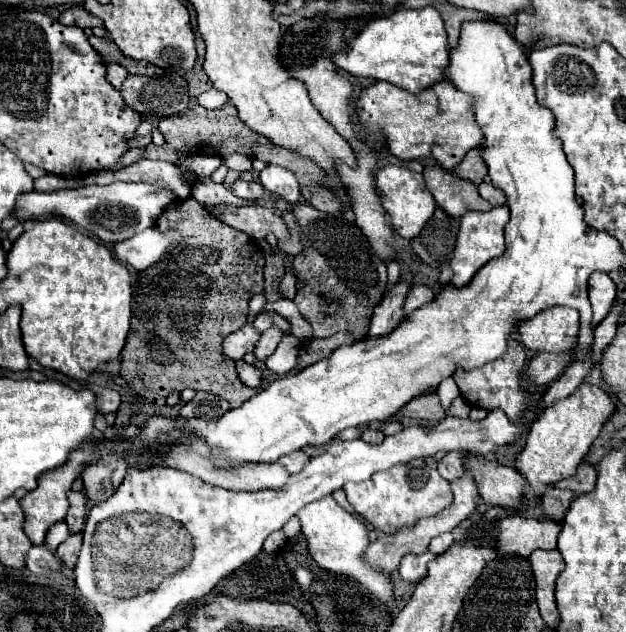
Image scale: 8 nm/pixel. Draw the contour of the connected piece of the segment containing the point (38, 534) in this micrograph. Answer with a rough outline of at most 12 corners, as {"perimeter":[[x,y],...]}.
{"perimeter":[[104,442],[72,454],[68,466],[42,474],[22,496],[26,536],[42,546],[68,512],[66,494],[80,468],[96,462]]}

